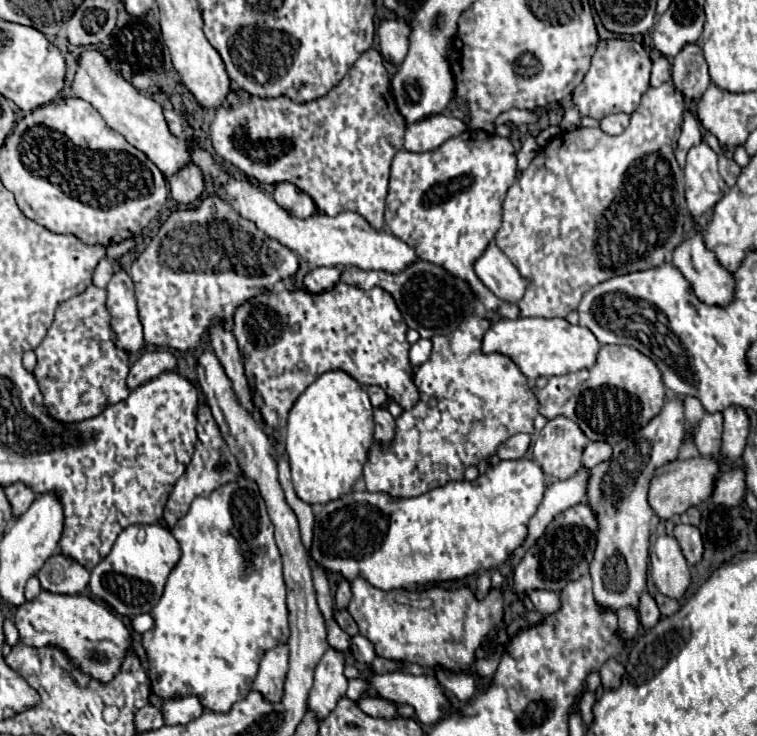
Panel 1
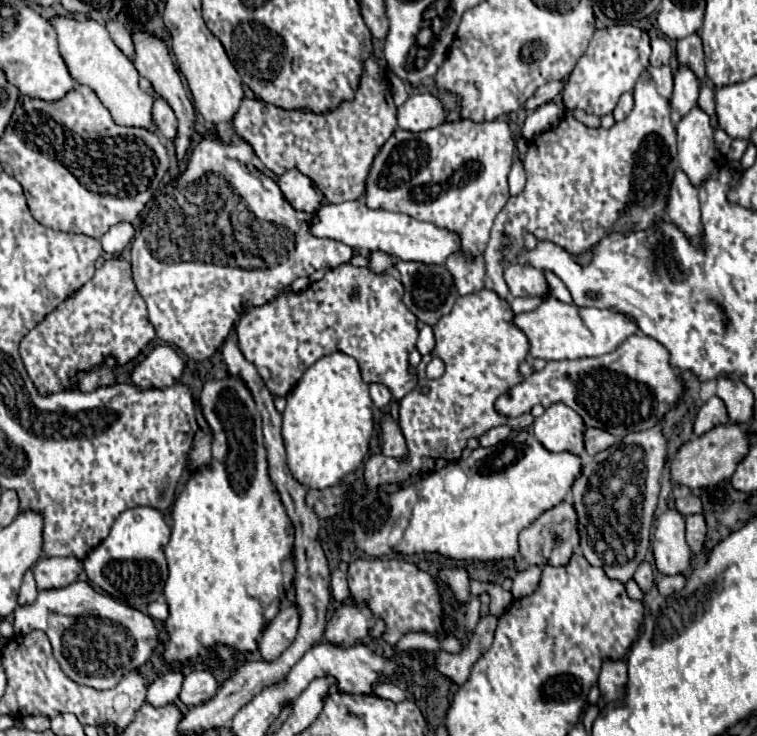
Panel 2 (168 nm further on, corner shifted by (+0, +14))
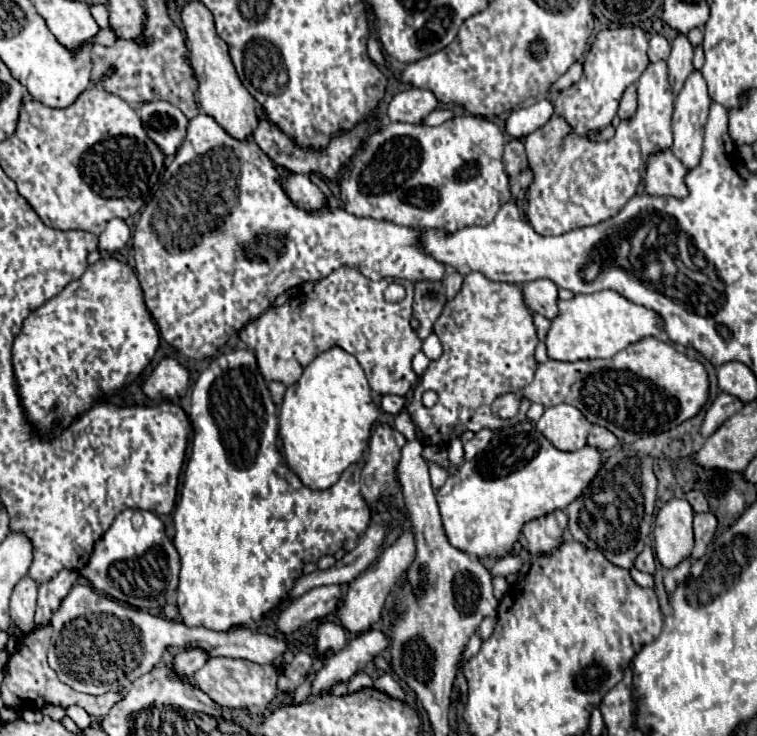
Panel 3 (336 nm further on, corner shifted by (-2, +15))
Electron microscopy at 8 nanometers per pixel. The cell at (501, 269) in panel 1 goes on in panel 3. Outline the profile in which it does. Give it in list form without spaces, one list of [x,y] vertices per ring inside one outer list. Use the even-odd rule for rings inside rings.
[[[539,279],[539,281],[525,283],[523,293],[525,293],[525,301],[529,309],[533,309],[535,313],[543,315],[549,321],[553,321],[559,315],[559,309],[557,309],[559,287],[553,281]]]

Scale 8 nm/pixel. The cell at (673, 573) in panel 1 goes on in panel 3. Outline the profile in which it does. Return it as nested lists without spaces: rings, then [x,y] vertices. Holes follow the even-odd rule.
[[[687,499],[667,501],[655,517],[655,553],[663,567],[677,567],[683,559],[691,557],[693,549],[693,521],[695,511]]]

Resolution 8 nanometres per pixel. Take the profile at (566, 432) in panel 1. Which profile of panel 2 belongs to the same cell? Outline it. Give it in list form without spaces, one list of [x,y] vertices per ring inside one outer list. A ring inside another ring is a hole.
[[[561,402],[549,406],[543,412],[543,416],[539,416],[533,422],[533,428],[537,440],[549,452],[571,452],[575,456],[581,456],[585,452],[583,448],[585,424],[575,410]]]

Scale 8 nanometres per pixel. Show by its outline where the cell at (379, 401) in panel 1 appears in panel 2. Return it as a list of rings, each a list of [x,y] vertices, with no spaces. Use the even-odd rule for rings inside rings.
[[[375,382],[375,384],[369,384],[369,388],[371,388],[371,400],[377,408],[385,408],[391,402],[391,392],[387,386]]]

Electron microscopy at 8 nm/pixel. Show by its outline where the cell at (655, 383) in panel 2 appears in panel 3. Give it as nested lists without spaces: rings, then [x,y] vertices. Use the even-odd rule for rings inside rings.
[[[645,337],[611,359],[575,363],[549,359],[537,367],[535,379],[519,393],[497,397],[493,401],[493,413],[503,419],[515,417],[521,397],[543,407],[569,403],[591,423],[609,429],[621,443],[629,445],[643,435],[665,433],[695,417],[709,399],[709,377],[699,361],[679,353],[675,345]]]

